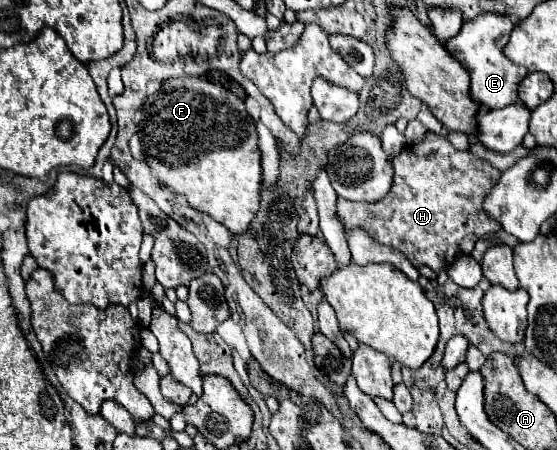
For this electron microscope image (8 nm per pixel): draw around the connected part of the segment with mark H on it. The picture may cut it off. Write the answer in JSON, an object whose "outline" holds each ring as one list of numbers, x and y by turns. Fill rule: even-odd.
{"outline":[[428,132,420,144,408,146,398,156,394,156,392,164,394,164,394,184,392,190,380,202,368,204,338,198,336,210,346,228,362,226,376,242,400,250,414,266,426,264,434,272,440,272,442,268,450,266,456,254,470,254,474,250,476,240,480,240,484,234,494,234,500,230,500,224,496,220,490,220,482,208,484,198,500,180,500,170,492,168,488,162,472,156,470,152,456,150,448,142,448,138]]}

